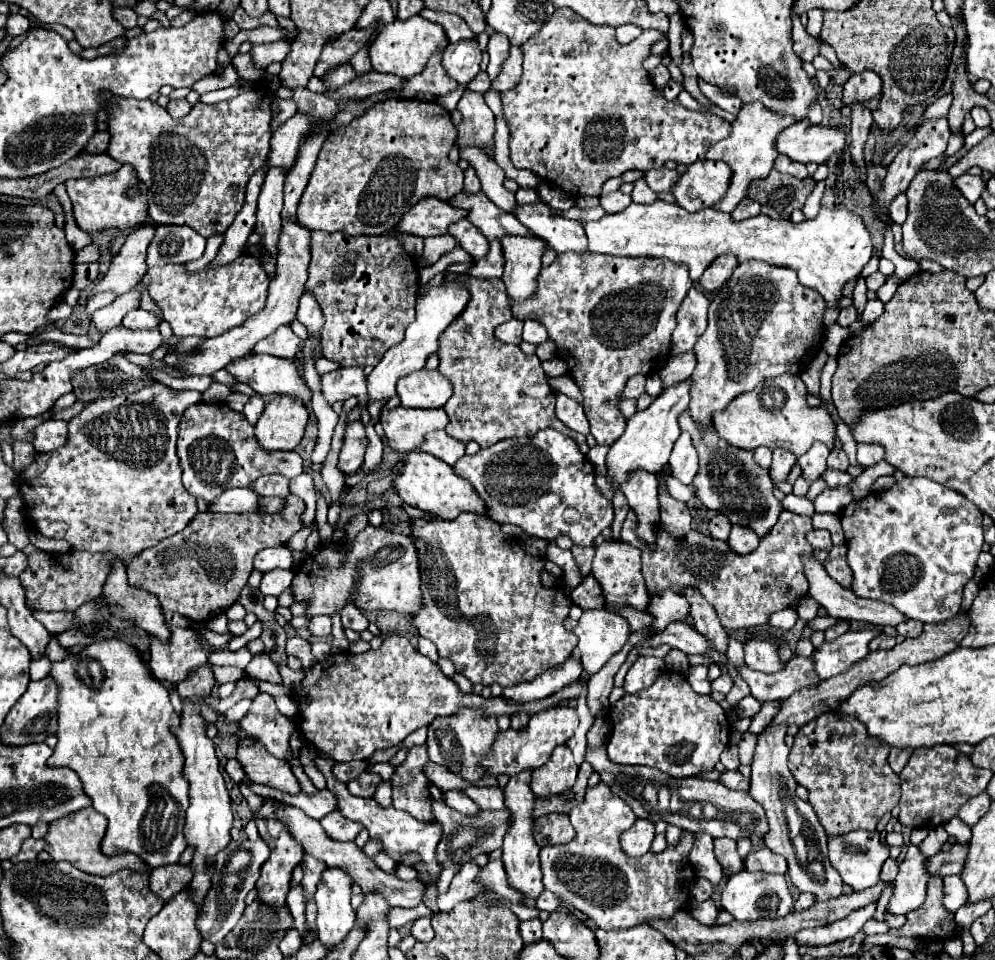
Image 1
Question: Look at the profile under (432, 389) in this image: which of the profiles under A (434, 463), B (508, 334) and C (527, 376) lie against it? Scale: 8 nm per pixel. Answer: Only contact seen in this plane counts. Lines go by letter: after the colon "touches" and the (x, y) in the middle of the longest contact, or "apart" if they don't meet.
A: apart
B: apart
C: touches (450, 383)

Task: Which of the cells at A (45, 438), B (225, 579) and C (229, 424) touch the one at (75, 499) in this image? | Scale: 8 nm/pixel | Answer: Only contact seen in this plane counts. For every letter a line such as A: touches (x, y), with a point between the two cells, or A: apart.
A: touches (60, 446)
B: touches (164, 538)
C: touches (183, 485)

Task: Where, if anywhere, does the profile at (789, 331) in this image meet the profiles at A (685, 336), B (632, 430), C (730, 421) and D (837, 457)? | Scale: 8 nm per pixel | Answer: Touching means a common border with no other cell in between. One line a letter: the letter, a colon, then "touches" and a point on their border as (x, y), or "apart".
A: touches (706, 326)
B: touches (689, 393)
C: touches (731, 401)
D: apart

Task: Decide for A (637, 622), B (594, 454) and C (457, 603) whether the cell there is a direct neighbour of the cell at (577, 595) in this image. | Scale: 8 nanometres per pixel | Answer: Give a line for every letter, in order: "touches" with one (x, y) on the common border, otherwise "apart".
A: apart
B: apart
C: touches (570, 598)

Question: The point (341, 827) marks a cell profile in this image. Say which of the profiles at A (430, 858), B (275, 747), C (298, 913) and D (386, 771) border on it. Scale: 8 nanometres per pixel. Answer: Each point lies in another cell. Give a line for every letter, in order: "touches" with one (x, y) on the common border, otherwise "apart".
A: touches (351, 819)
B: apart
C: apart
D: apart

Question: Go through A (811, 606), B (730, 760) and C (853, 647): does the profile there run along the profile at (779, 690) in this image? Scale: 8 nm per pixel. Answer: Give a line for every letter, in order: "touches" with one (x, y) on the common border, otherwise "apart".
A: apart
B: apart
C: touches (813, 669)

